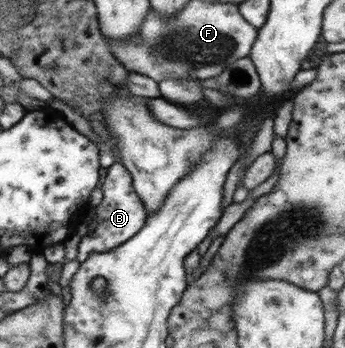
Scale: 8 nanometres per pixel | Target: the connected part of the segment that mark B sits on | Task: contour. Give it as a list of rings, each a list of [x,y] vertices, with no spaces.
[[[114,163],[104,173],[103,199],[96,207],[95,218],[87,225],[87,234],[81,238],[78,245],[77,260],[82,263],[90,254],[110,252],[112,248],[130,240],[146,223],[148,216],[146,206],[142,204],[133,187],[129,171],[122,163]]]

